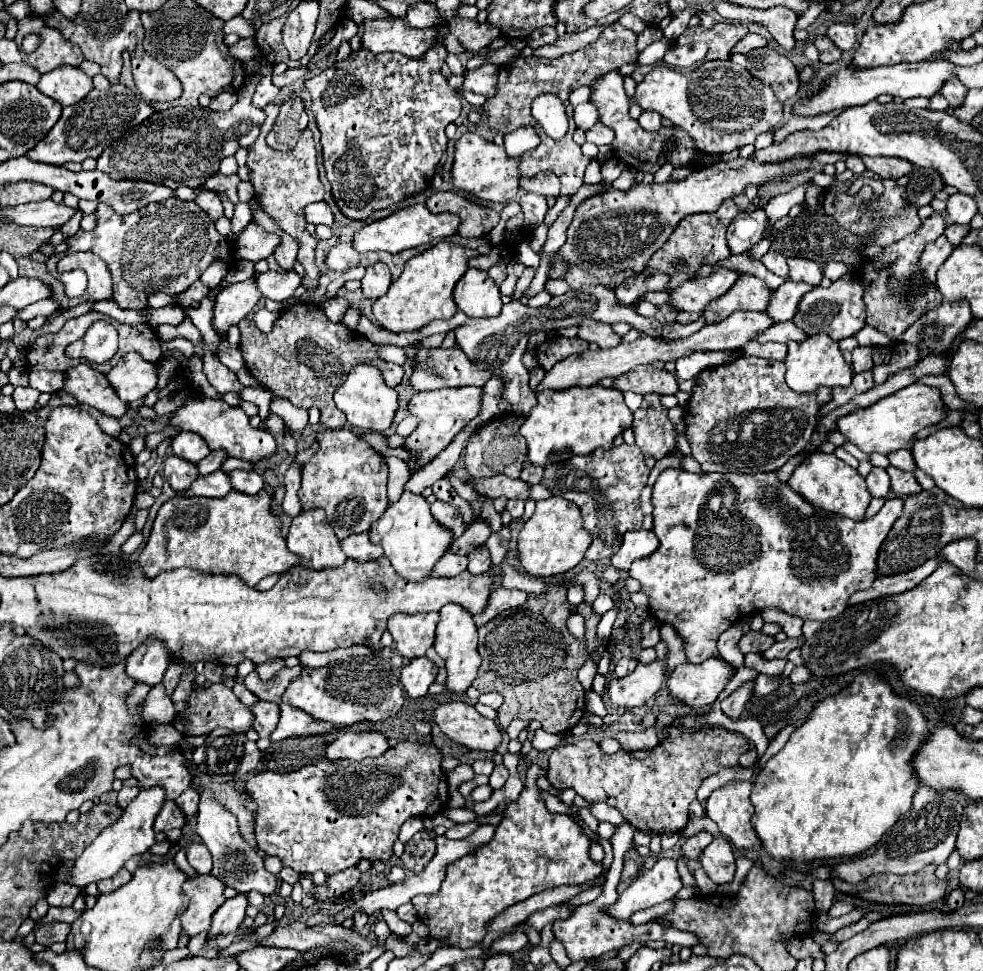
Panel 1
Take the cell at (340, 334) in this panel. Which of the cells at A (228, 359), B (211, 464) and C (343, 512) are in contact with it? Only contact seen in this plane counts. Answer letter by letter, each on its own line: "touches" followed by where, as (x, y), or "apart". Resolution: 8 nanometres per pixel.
A: touches (242, 356)
B: apart
C: touches (333, 429)

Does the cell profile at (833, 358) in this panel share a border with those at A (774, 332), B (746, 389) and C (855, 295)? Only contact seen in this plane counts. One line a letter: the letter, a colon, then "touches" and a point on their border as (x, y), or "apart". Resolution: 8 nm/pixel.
A: touches (797, 340)
B: touches (797, 391)
C: touches (825, 334)

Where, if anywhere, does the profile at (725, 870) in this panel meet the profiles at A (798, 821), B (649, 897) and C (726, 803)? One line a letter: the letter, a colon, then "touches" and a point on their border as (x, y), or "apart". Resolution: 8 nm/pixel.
A: apart
B: apart
C: touches (727, 840)

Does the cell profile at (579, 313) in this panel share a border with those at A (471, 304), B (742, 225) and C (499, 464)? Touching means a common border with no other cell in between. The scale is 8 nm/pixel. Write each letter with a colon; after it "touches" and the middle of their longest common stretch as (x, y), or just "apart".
A: touches (487, 317)
B: apart
C: touches (519, 414)

